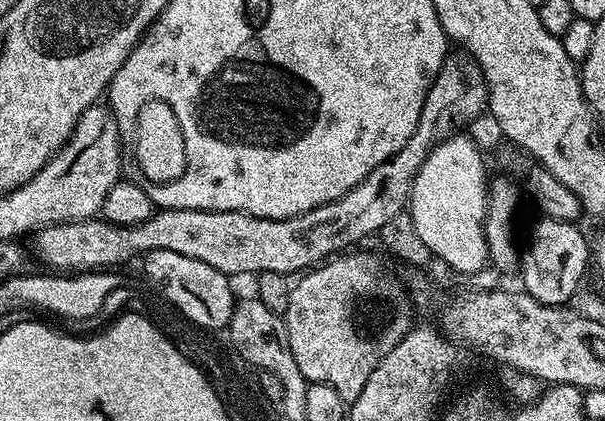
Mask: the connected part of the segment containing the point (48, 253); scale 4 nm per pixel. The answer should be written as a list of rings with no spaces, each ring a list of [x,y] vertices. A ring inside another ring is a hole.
[[[463,50],[449,51],[442,62],[442,70],[438,70],[438,78],[434,78],[434,86],[430,86],[430,94],[426,94],[426,102],[422,106],[422,114],[418,126],[414,130],[414,134],[410,134],[410,142],[406,142],[406,146],[402,146],[402,150],[398,150],[398,154],[394,154],[392,159],[382,162],[382,166],[378,166],[374,170],[370,170],[370,174],[366,174],[366,178],[362,178],[362,182],[358,186],[354,186],[342,198],[338,198],[334,202],[330,202],[326,206],[318,206],[314,210],[310,210],[306,214],[298,214],[294,218],[286,218],[285,220],[267,220],[266,218],[258,218],[251,216],[245,212],[207,212],[206,210],[174,210],[173,208],[162,208],[153,211],[151,218],[146,222],[138,222],[134,226],[121,226],[120,224],[109,224],[103,218],[93,218],[90,220],[75,220],[74,222],[66,222],[65,224],[51,224],[40,229],[35,233],[36,240],[36,256],[44,264],[49,264],[49,269],[59,270],[64,274],[87,274],[93,270],[112,270],[115,264],[124,264],[127,260],[132,260],[143,257],[145,254],[154,250],[174,250],[174,254],[186,254],[186,258],[198,258],[198,262],[206,262],[206,266],[214,266],[214,270],[227,274],[229,277],[236,278],[239,272],[252,272],[251,274],[259,274],[261,272],[283,272],[285,274],[303,273],[305,270],[311,270],[327,261],[329,258],[335,257],[337,254],[343,253],[345,250],[351,249],[359,240],[364,240],[367,236],[375,237],[382,230],[382,226],[386,226],[386,222],[390,222],[390,218],[394,218],[398,213],[405,211],[409,207],[410,197],[412,195],[412,184],[416,180],[418,170],[422,166],[422,162],[426,162],[426,158],[436,147],[439,146],[449,136],[453,135],[463,124],[468,124],[471,120],[476,120],[480,115],[485,115],[488,106],[488,83],[482,74],[482,70],[478,66],[478,62],[467,52]]]

